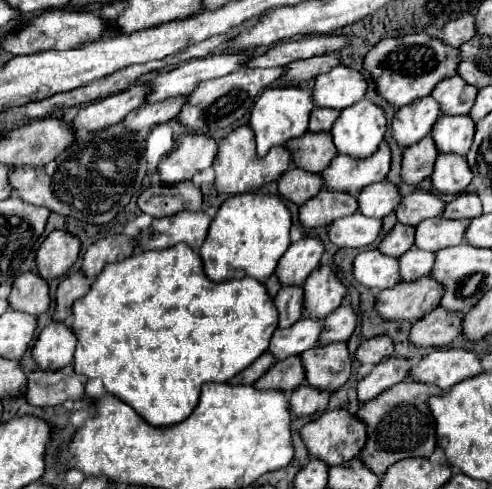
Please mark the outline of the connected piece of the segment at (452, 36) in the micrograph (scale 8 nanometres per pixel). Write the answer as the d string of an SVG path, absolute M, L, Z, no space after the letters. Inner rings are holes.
M460 17L456 21L450 21L448 25L444 25L440 41L458 41L458 43L446 43L446 45L454 45L460 47L462 41L470 41L476 35L476 27L474 27L474 17Z

